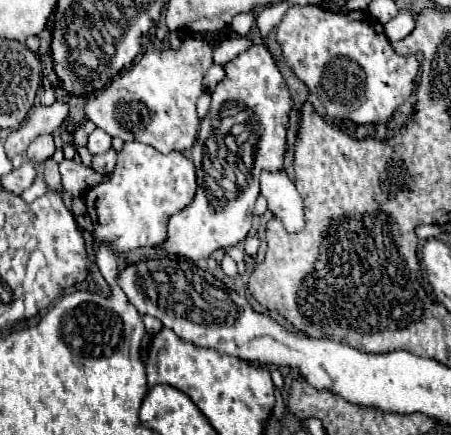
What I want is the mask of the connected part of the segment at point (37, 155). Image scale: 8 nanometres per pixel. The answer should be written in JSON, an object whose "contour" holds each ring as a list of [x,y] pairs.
{"contour":[[[38,136],[26,150],[26,156],[30,162],[44,162],[54,154],[54,138],[52,136]]]}

